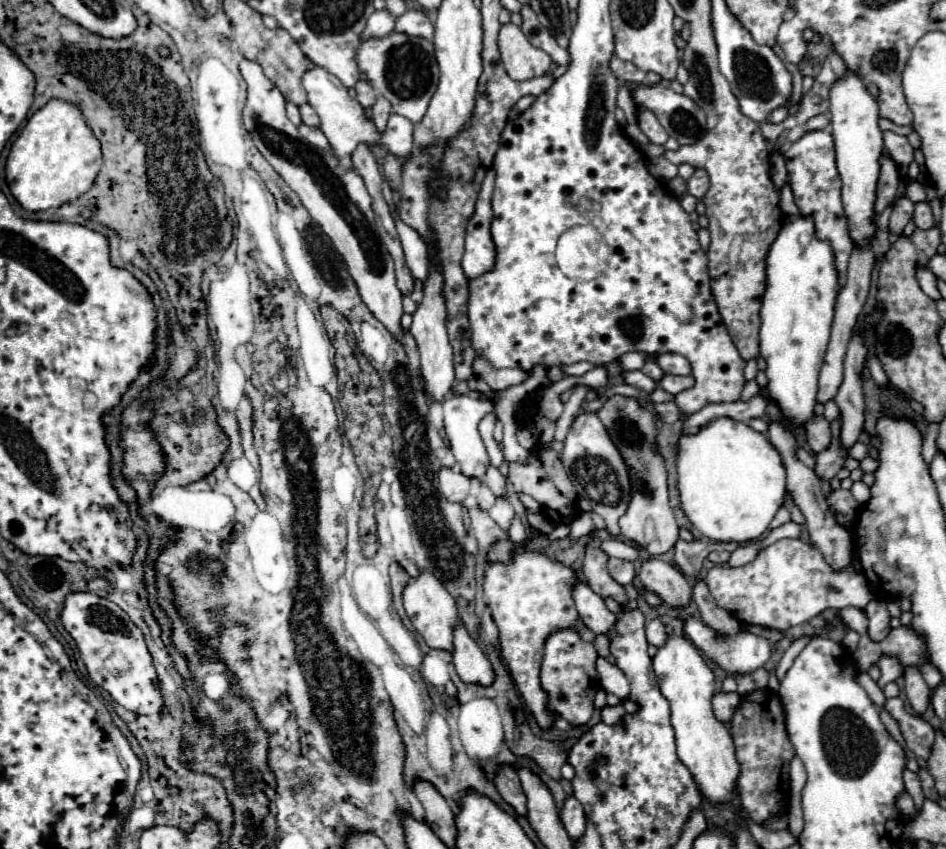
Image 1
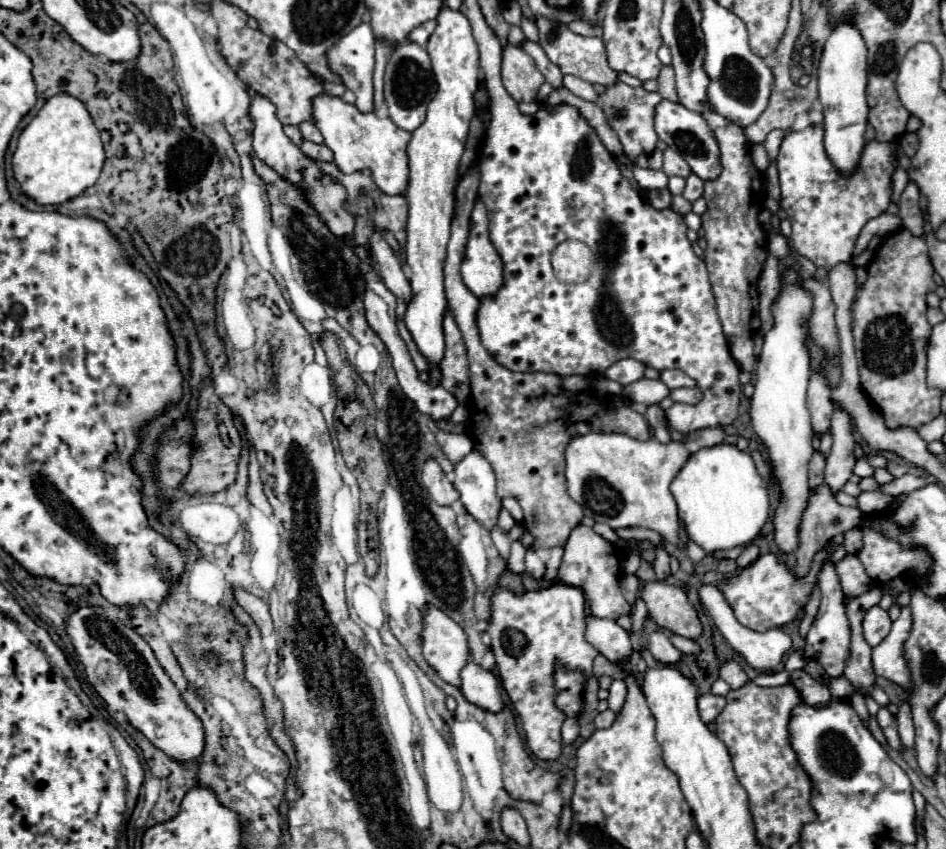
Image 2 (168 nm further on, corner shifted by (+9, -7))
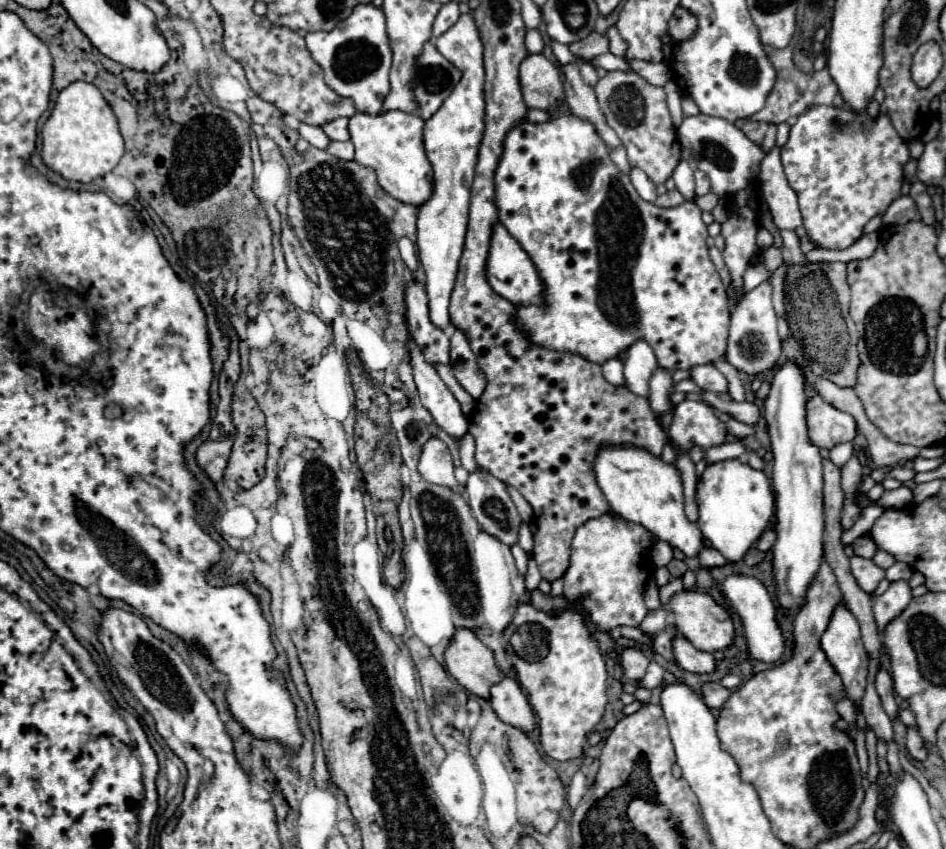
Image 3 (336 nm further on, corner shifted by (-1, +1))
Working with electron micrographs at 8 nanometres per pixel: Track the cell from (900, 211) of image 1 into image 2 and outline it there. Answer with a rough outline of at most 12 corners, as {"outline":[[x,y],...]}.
{"outline":[[897,168],[893,174],[893,194],[891,200],[899,202],[901,192],[905,190],[907,172]]}

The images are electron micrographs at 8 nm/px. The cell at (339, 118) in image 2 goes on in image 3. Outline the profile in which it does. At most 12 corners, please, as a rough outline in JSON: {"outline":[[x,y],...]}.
{"outline":[[419,114],[349,120],[355,160],[395,200],[423,206],[433,168]]}

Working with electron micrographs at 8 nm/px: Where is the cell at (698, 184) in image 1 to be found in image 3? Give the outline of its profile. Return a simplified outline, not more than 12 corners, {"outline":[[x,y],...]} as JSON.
{"outline":[[695,170],[697,196],[711,192],[709,178],[701,170]]}

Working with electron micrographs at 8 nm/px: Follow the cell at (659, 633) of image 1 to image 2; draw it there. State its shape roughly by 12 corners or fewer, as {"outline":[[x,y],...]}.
{"outline":[[655,630],[647,638],[647,650],[657,662],[677,664],[681,652],[667,634]]}

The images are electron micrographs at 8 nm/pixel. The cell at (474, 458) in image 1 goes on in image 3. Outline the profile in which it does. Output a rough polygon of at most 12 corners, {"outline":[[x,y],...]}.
{"outline":[[489,472],[467,482],[483,532],[513,546],[521,516],[505,484]]}

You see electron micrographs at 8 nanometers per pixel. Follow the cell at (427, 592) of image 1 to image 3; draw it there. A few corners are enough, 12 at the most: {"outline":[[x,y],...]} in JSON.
{"outline":[[467,628],[445,652],[449,674],[485,700],[503,674]]}

